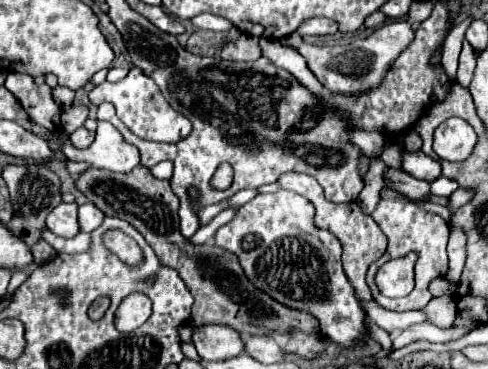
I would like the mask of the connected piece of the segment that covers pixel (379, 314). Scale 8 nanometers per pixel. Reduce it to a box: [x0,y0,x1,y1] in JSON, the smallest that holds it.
[362,301,427,334]

